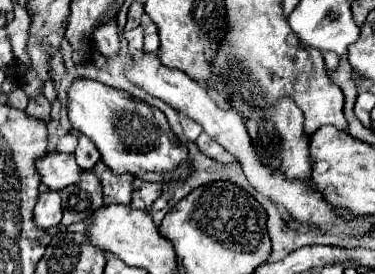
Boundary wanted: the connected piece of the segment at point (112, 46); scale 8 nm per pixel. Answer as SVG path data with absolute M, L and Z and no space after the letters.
M115 21L105 23L103 27L99 27L93 33L93 49L103 53L109 59L117 57L117 53L119 53L119 33L117 33Z

